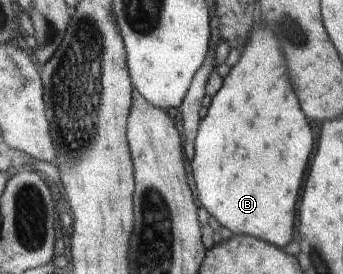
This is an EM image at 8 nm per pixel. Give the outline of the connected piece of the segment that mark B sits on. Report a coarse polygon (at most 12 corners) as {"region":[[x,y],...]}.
{"region":[[259,19],[202,119],[201,206],[285,248],[315,137]]}

